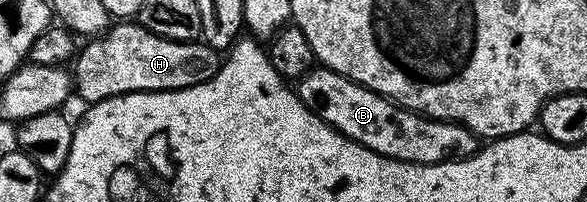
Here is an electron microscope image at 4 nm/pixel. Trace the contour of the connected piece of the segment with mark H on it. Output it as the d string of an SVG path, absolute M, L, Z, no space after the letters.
M120 20L109 25L99 36L92 36L88 42L79 47L74 58L74 90L84 104L101 102L103 98L116 98L119 94L139 94L142 90L181 90L194 88L194 84L202 84L210 80L220 71L221 55L210 48L203 40L179 42L166 40L162 36L154 36L136 20Z

